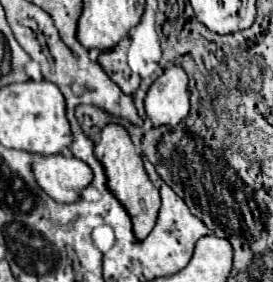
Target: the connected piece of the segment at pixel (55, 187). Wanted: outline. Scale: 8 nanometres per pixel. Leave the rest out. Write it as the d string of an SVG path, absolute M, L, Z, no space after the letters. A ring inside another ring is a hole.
M38 155L32 173L40 189L58 203L74 203L78 193L90 185L92 173L84 161L64 155Z

